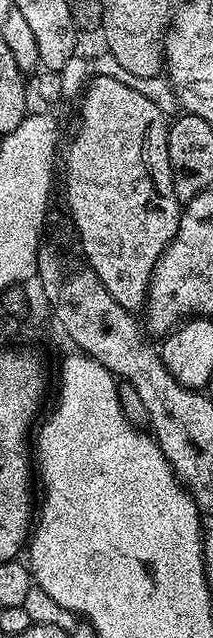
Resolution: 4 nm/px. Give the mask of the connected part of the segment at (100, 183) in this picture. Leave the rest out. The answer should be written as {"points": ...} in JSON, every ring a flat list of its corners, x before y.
{"points":[[99,76,88,83,80,102,81,123,73,139,63,146,65,206,81,241,80,253,95,276,103,280,103,288,111,292,115,304,123,304,123,308,137,312,149,297,153,269,175,236,183,209,175,196,171,160,167,156,169,122,167,115,154,102,147,100,143,92,119,84,119,80,111,80,111,76]]}

